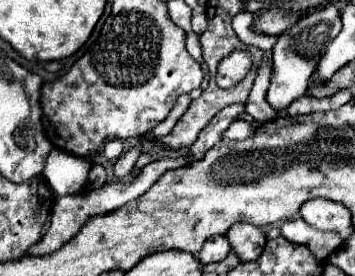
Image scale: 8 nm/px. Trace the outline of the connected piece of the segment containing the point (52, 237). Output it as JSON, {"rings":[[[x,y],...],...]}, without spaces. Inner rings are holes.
{"rings":[[[179,156],[179,158],[161,158],[157,162],[151,162],[149,166],[145,166],[131,182],[111,182],[111,184],[105,184],[103,188],[99,190],[91,190],[91,192],[85,192],[85,194],[75,194],[75,196],[63,196],[63,198],[57,198],[55,206],[53,206],[53,214],[51,214],[51,226],[47,230],[47,234],[27,250],[27,254],[33,254],[33,256],[43,256],[43,254],[51,254],[55,250],[59,250],[63,244],[67,244],[79,230],[81,226],[91,220],[93,216],[103,216],[103,214],[109,214],[113,210],[117,210],[119,206],[125,206],[127,202],[133,202],[135,198],[139,198],[141,194],[145,194],[149,190],[151,184],[157,182],[157,178],[167,172],[169,168],[179,168],[187,162],[185,156]]]}

